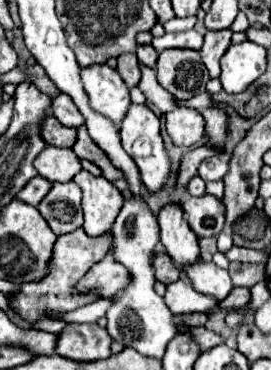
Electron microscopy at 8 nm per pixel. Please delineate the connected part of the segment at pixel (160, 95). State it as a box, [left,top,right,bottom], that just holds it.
[137,63,179,112]

